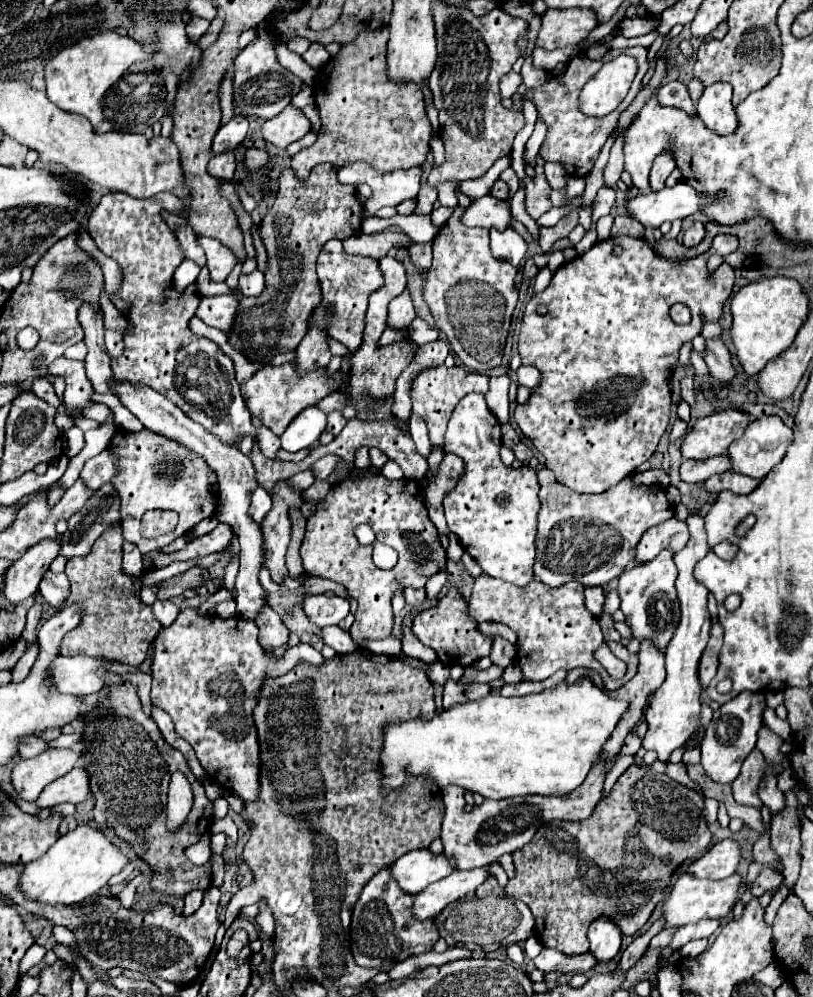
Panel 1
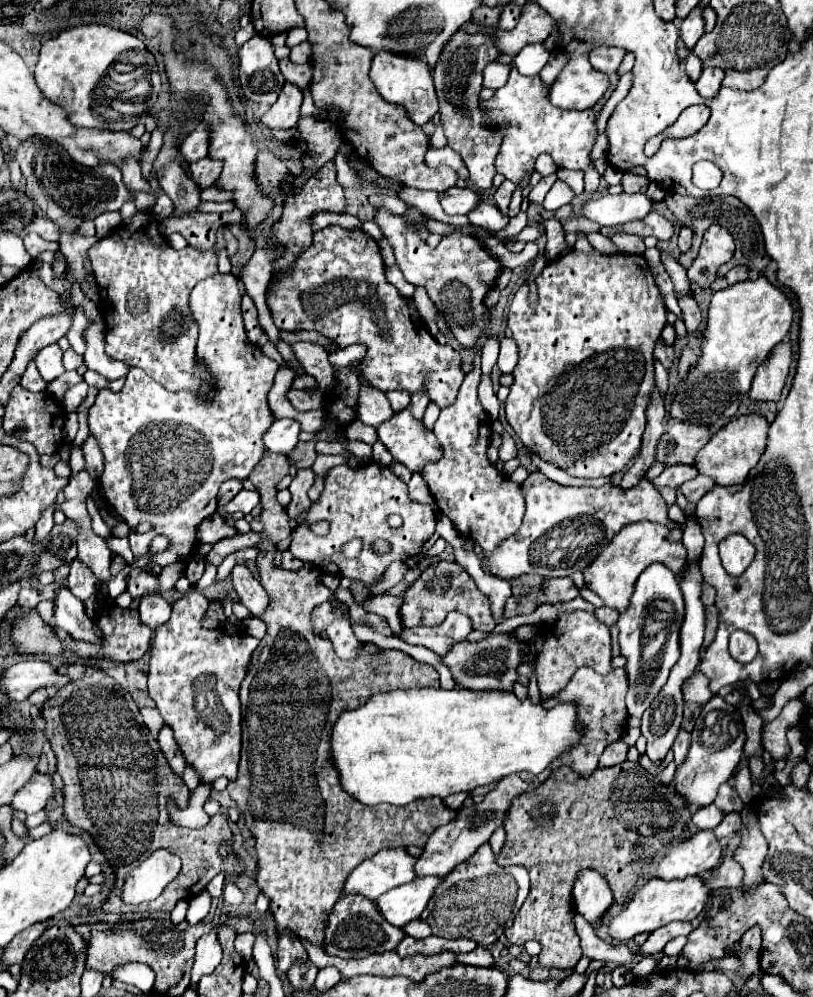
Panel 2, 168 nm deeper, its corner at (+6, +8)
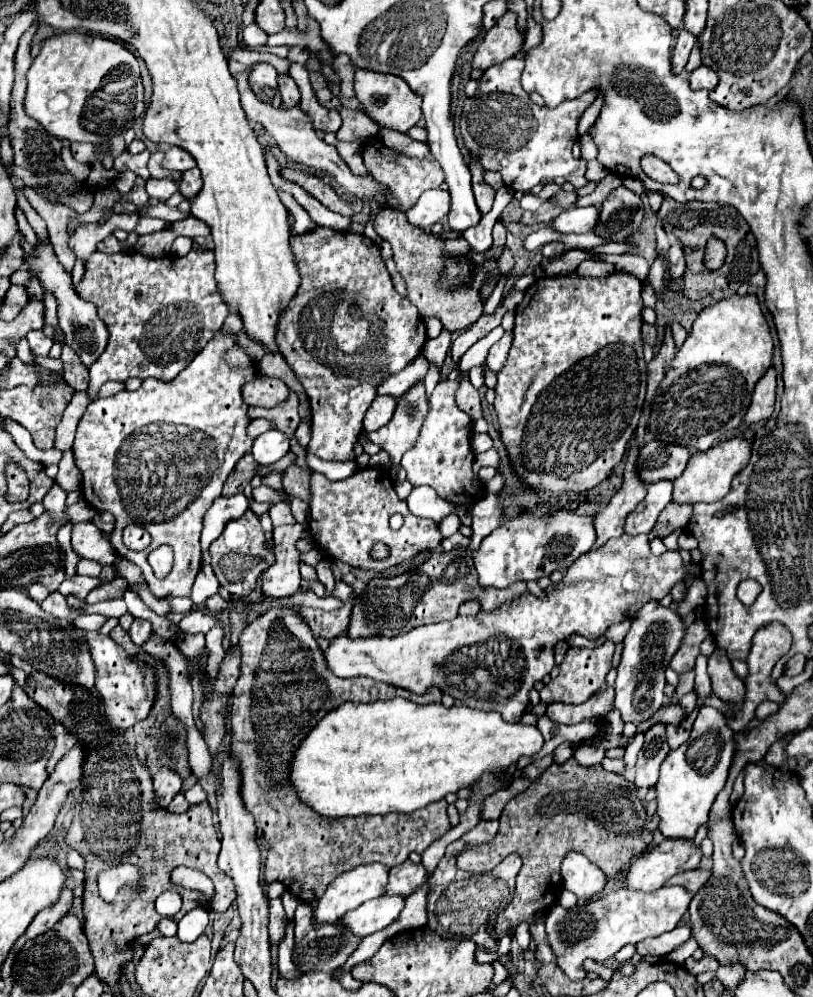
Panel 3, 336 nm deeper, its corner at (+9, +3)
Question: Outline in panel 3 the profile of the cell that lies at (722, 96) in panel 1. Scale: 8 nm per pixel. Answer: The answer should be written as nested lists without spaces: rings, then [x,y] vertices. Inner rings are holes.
[[[703,65],[697,67],[697,69],[689,75],[689,83],[691,83],[691,89],[693,89],[693,91],[699,91],[699,89],[711,91],[711,89],[717,87],[717,81],[719,81],[717,73],[715,73],[713,69],[709,69],[709,67],[703,67]]]

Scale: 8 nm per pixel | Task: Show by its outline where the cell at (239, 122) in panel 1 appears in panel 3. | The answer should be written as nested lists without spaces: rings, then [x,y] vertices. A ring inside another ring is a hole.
[[[169,147],[165,153],[165,161],[163,161],[165,169],[171,171],[187,171],[195,167],[193,157],[185,151],[185,149],[177,149],[177,147]]]

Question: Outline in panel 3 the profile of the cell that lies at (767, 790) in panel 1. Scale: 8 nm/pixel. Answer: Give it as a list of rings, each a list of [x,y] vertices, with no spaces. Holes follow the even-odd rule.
[[[715,649],[715,653],[709,657],[709,677],[711,677],[711,689],[713,695],[717,695],[725,703],[733,703],[737,707],[745,701],[745,685],[743,681],[733,673],[731,663],[725,653]]]

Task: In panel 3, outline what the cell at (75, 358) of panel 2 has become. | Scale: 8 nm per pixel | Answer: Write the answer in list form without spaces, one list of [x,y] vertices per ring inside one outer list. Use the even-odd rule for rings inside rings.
[[[33,355],[35,361],[39,363],[43,367],[47,367],[48,369],[51,369],[51,371],[56,371],[63,373],[63,364],[61,359],[54,359],[49,356],[47,357],[39,357],[36,355]]]

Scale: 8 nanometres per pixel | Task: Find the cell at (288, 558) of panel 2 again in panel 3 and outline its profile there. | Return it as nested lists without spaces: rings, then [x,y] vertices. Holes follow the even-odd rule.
[[[299,523],[273,529],[276,563],[265,569],[265,573],[261,575],[263,593],[271,597],[289,597],[297,593],[297,589],[301,587],[301,575],[299,551],[295,549],[295,541],[301,537],[309,537],[309,527]]]

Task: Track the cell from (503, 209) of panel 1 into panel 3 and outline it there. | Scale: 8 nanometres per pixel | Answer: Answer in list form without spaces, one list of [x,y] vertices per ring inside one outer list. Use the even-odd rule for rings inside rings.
[[[443,189],[425,191],[419,197],[417,205],[407,211],[409,223],[423,229],[439,223],[447,215],[449,215],[449,191],[443,191]]]

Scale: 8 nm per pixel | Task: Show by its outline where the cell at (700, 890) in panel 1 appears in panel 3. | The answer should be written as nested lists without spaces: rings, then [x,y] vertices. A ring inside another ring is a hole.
[[[681,885],[661,887],[651,893],[619,889],[595,901],[579,901],[575,909],[563,909],[557,903],[547,913],[545,929],[549,943],[557,955],[557,965],[569,979],[581,981],[587,977],[587,971],[583,969],[585,959],[605,961],[627,943],[639,943],[647,937],[659,937],[667,931],[673,931],[687,913],[689,901],[691,893]]]

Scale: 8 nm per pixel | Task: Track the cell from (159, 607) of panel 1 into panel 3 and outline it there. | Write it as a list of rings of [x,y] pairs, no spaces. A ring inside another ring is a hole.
[[[135,619],[131,629],[129,629],[133,643],[139,645],[139,647],[151,637],[151,633],[153,633],[153,625],[151,625],[151,621],[145,621],[145,619]]]

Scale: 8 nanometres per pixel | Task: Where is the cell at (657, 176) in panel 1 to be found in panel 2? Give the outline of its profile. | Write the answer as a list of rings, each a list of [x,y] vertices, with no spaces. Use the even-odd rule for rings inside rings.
[[[624,174],[624,178],[622,178],[622,190],[626,194],[646,192],[646,188],[648,188],[648,178],[636,176],[636,174]]]

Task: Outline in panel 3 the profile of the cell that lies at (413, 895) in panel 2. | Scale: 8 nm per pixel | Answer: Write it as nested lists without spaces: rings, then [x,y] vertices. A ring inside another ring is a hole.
[[[383,895],[365,901],[361,907],[349,911],[341,923],[349,927],[355,935],[365,937],[391,925],[399,917],[403,905],[405,905],[405,897],[401,895]]]

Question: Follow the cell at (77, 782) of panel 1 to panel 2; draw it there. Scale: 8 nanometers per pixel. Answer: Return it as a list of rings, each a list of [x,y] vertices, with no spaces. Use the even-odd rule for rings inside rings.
[[[34,774],[12,798],[10,806],[14,810],[20,810],[24,814],[34,814],[34,812],[40,812],[48,798],[52,796],[54,792],[54,784],[52,784],[52,778],[48,774]]]

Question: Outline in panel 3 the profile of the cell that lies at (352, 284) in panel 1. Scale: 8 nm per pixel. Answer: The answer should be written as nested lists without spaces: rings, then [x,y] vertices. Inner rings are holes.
[[[319,227],[315,233],[291,237],[291,249],[301,275],[301,287],[281,311],[277,321],[277,345],[309,395],[311,441],[307,451],[325,461],[347,461],[353,459],[353,445],[363,431],[363,417],[377,395],[377,385],[385,377],[405,369],[427,343],[425,321],[417,307],[393,289],[379,247],[363,233]],[[351,305],[363,311],[361,317],[355,317],[357,321],[347,321]]]

